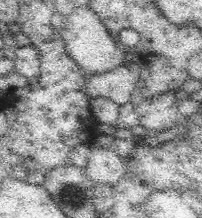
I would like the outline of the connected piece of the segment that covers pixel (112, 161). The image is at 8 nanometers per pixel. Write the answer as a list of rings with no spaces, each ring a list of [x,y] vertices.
[[[96,146],[91,149],[83,171],[94,184],[112,186],[126,172],[126,169],[126,161],[118,156],[110,146],[106,148]]]

